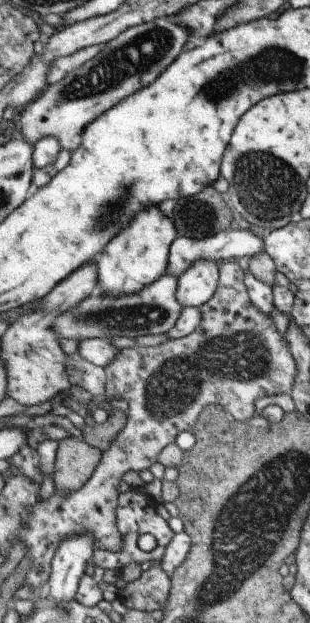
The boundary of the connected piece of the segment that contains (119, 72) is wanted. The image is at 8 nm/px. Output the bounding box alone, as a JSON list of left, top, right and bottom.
[21,18,192,152]

